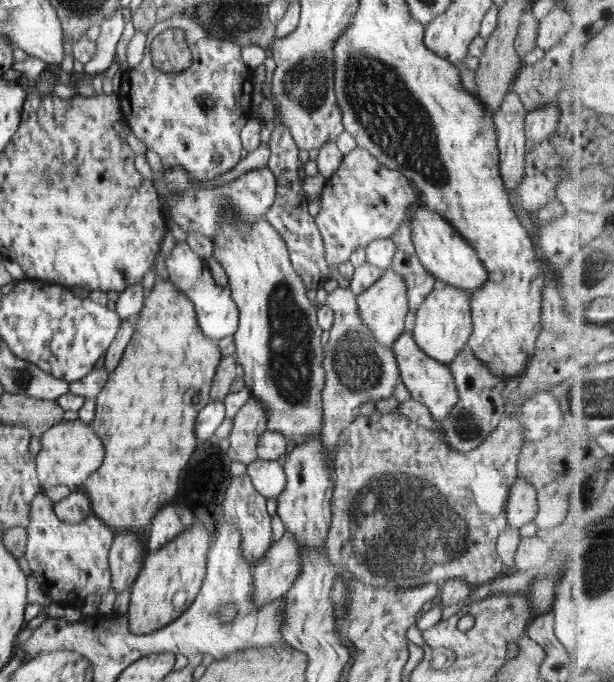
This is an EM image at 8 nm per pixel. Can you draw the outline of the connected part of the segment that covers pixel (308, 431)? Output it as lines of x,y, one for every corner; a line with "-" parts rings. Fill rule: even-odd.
224,206
222,222
218,234
214,236
213,256
221,264
228,276
232,300
239,310
239,325
233,334
235,358
244,369
245,387
266,410
267,431
284,434
284,438
294,444
308,440
310,436
321,434
323,430
322,392
326,383
326,370
322,365
322,327
318,324
319,305
306,297
306,287
289,259
287,246
272,224
266,218
254,220
254,224
244,224
234,218
232,210

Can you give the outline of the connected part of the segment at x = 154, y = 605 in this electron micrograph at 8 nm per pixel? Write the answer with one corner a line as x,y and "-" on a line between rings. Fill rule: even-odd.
198,521
157,551
146,552
146,560
131,586
132,592
127,610
130,632
136,636
156,632
166,624
174,622
190,608
206,576
210,537
208,530
-
176,594
186,594
185,605
180,610
176,610
174,606

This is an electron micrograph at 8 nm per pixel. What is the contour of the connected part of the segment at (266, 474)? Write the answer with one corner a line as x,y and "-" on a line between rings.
254,460
247,466
247,475
262,496
277,498
284,490
286,475
282,461

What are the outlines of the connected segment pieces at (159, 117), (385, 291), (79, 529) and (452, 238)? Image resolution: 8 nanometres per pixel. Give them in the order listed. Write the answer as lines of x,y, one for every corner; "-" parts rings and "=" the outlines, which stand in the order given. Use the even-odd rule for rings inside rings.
192,10
178,12
156,23
147,32
143,60
118,75
122,121
129,131
160,156
163,168
182,165
194,179
210,180
230,172
244,156
242,127
250,119
250,100
254,92
254,71
241,56
241,47
224,40
207,25
192,17
-
182,30
183,45
188,46
190,64
181,72
166,72
164,66
176,60
151,60
151,43
164,32
-
220,154
221,161
213,161
=
392,268
384,269
384,274
380,276
370,288
356,296
358,310
362,322
366,324
368,330
376,339
376,342
392,349
394,340
404,332
404,320
409,311
408,296
406,296
406,282
400,274
396,274
=
42,489
34,495
30,505
25,548
30,576
55,602
75,603
88,594
106,594
112,584
109,550
116,534
94,514
79,524
61,522
54,512
54,504
=
422,202
411,211
409,220
410,227
412,227
410,235
412,235
415,252
421,264
432,273
432,276
444,284
462,288
468,295
476,292
478,288
482,288
482,284
488,280
486,267
482,264
474,248
448,220

